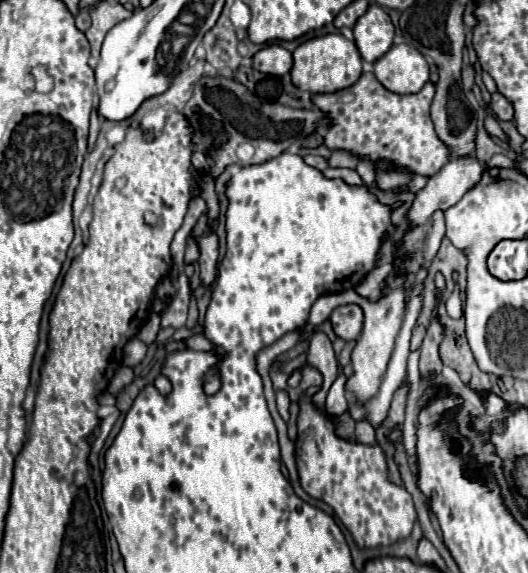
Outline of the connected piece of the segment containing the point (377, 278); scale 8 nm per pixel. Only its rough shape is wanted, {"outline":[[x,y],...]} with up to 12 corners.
{"outline":[[392,242],[382,246],[378,266],[356,286],[366,300],[386,294],[386,276],[394,262]]}

